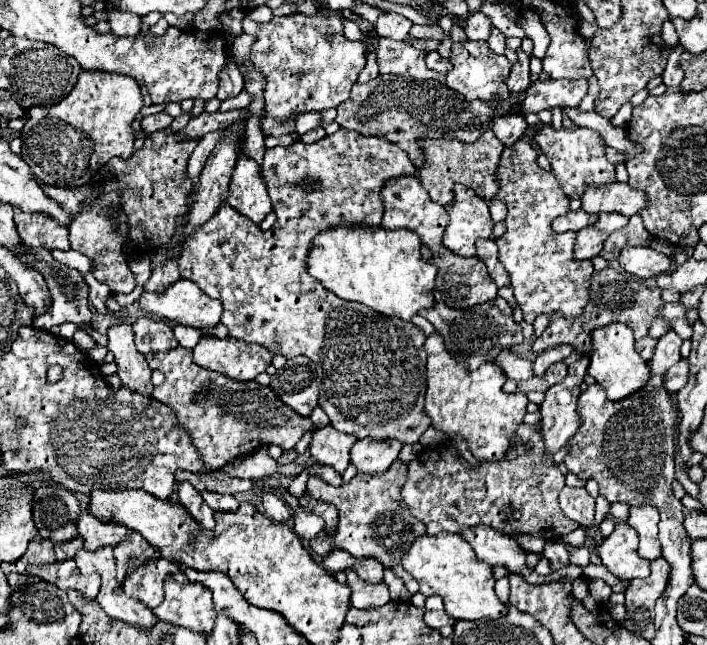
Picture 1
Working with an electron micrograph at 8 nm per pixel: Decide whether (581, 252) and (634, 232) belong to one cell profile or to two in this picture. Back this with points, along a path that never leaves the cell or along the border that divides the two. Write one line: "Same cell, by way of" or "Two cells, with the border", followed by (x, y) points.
Two cells, with the border (603, 249), (604, 242), (608, 239), (608, 236), (612, 232), (627, 226), (629, 217)

